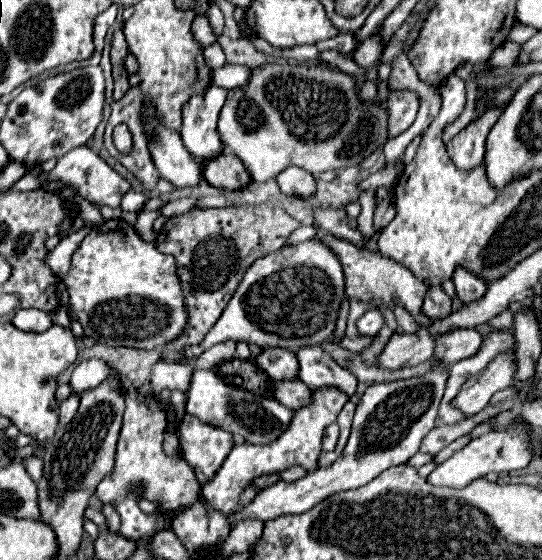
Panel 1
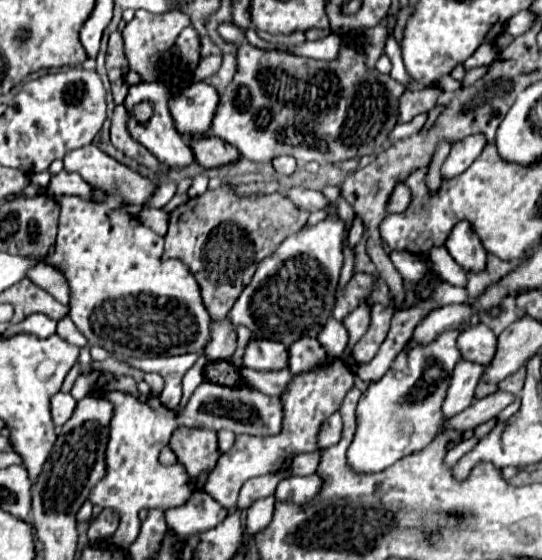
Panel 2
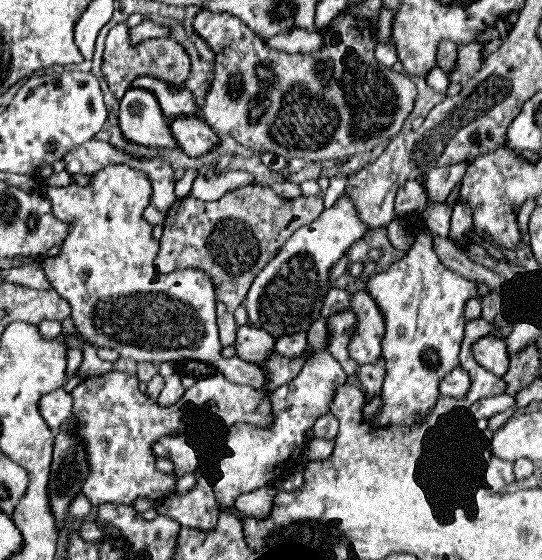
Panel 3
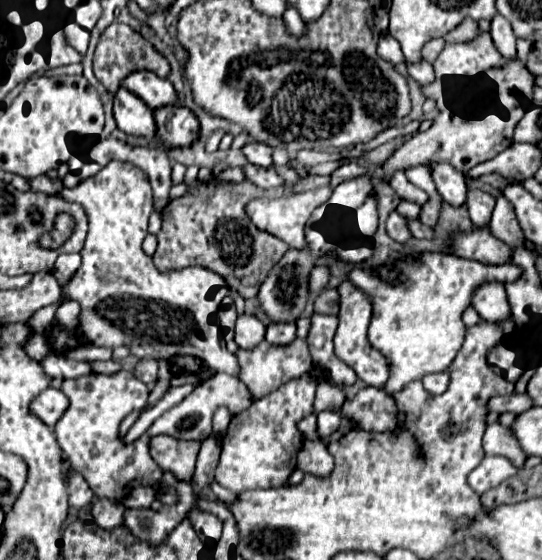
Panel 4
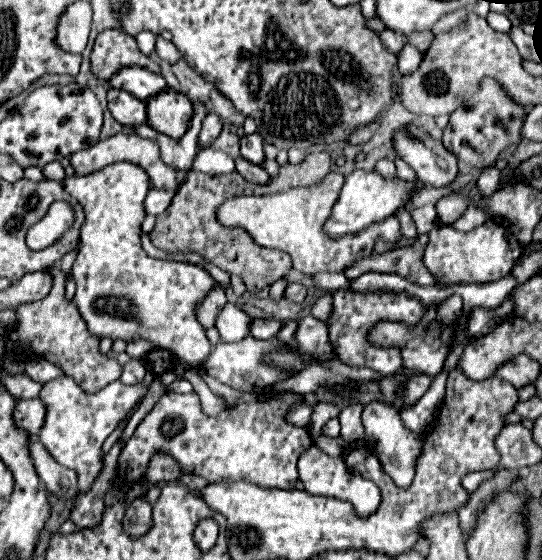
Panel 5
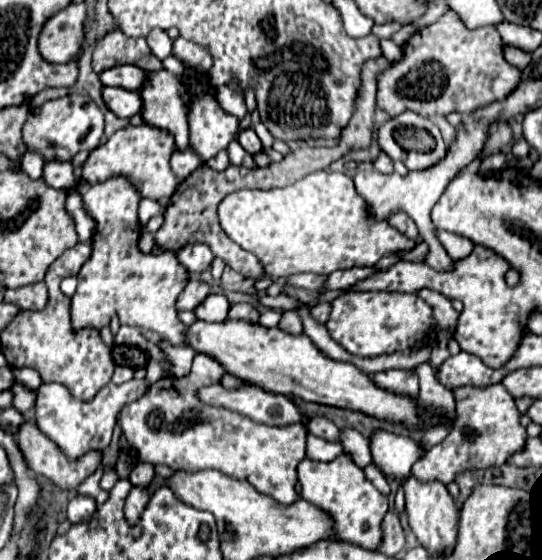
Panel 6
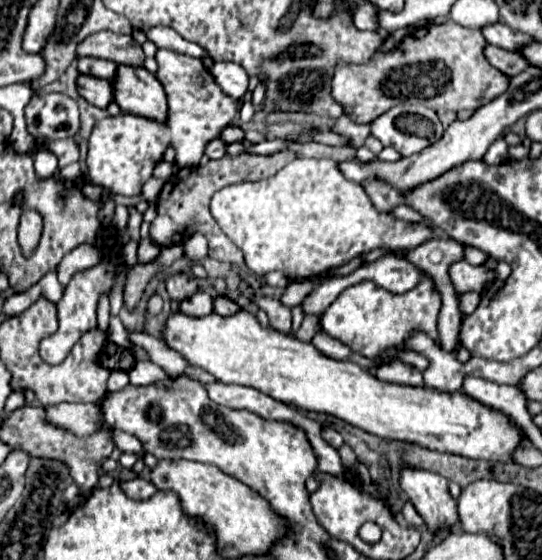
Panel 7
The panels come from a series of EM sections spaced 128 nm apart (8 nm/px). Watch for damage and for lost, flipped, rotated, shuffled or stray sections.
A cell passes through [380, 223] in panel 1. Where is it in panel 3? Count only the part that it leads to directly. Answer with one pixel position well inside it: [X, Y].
[412, 199]

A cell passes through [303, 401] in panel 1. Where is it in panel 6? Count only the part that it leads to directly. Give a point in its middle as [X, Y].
[116, 278]

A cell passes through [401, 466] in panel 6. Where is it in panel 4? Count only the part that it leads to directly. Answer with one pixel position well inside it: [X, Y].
[373, 410]

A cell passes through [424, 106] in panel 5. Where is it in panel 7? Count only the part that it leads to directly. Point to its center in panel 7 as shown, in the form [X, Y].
[443, 68]

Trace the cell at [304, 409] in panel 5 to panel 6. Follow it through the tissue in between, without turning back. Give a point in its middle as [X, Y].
[268, 409]

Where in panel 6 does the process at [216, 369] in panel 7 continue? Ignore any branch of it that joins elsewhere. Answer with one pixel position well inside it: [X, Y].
[280, 364]

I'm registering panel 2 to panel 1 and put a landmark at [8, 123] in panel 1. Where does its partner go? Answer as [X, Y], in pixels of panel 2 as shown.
[8, 127]

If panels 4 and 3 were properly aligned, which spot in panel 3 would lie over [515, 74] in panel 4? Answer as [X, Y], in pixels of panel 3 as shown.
[519, 69]

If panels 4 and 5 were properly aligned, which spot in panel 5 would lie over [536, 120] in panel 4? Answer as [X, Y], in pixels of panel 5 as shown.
[538, 117]

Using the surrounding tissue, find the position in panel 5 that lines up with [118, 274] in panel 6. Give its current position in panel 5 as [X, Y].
[117, 273]

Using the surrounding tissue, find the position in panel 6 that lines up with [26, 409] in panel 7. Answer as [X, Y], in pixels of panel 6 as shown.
[26, 408]

